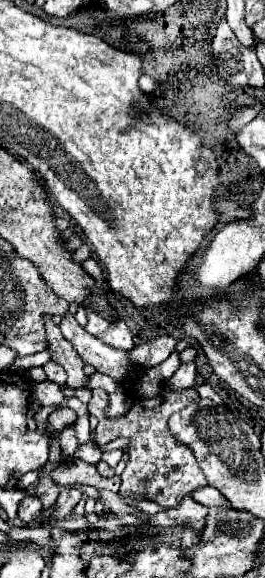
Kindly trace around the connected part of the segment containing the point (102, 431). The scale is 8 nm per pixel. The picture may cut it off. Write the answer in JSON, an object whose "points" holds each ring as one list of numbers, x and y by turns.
{"points":[[135,366,129,376,125,376,125,380,121,382,123,386,131,386,129,388,129,400,131,400,131,408,127,414,111,418,107,416,107,406,109,406,109,398,107,392,103,388,95,388,93,390,93,398,87,404,88,412,91,416,97,418,95,434,97,444,107,444,119,436,125,436,131,440,129,444,129,462,125,472,121,474,121,490,119,494,123,494,127,500,137,500,139,494,143,492,143,500,149,502,157,502,163,508,171,508,175,504,179,504,179,500,187,494,191,494,195,488,205,486,207,480,193,456,193,452,183,446,177,444,177,440,169,434,167,428,167,420,173,412,185,408,191,402,199,400,199,394,195,392,195,388,185,388,181,392,177,390,161,390,157,396,153,398,145,398,145,396,137,396,135,392,135,384,143,378,145,368]]}

